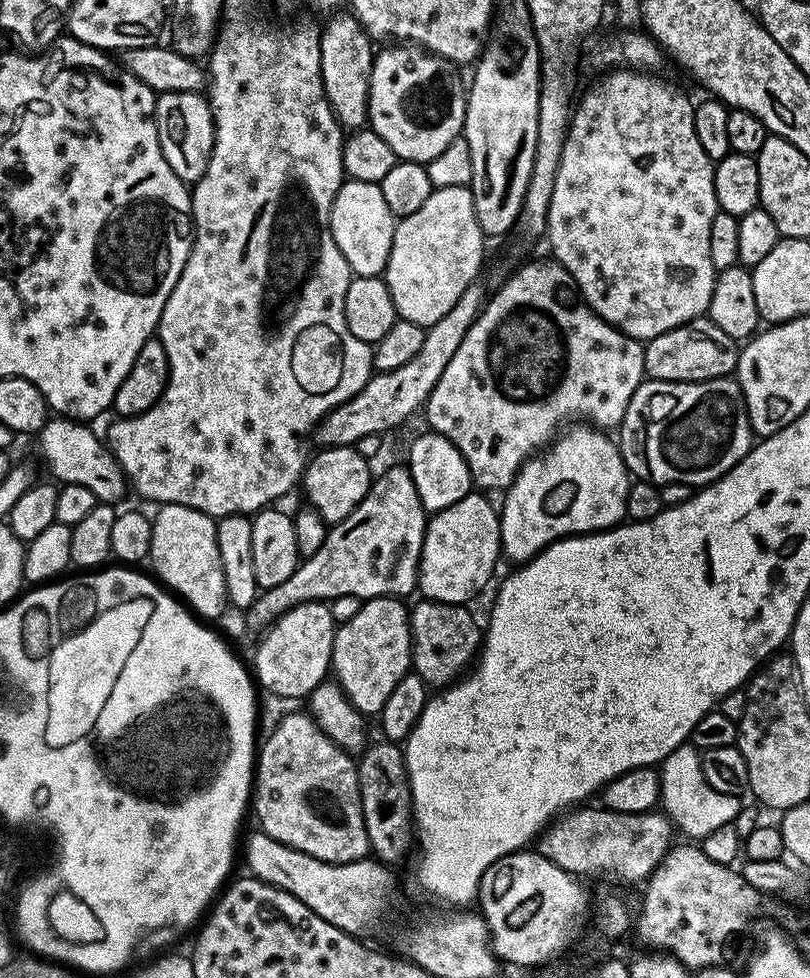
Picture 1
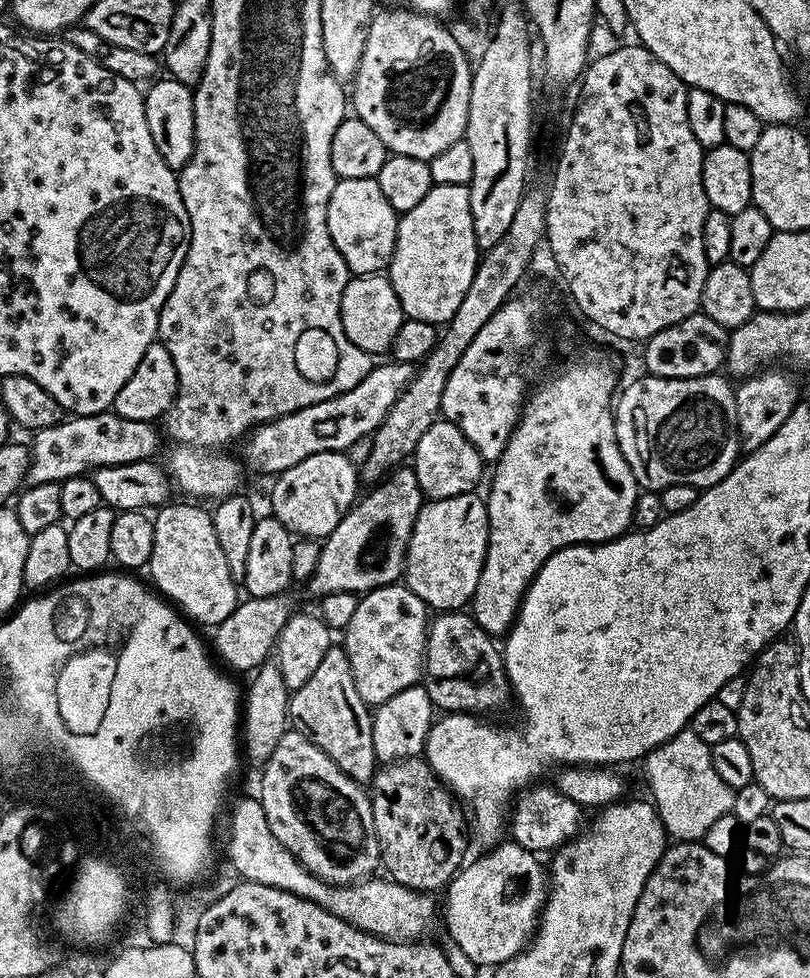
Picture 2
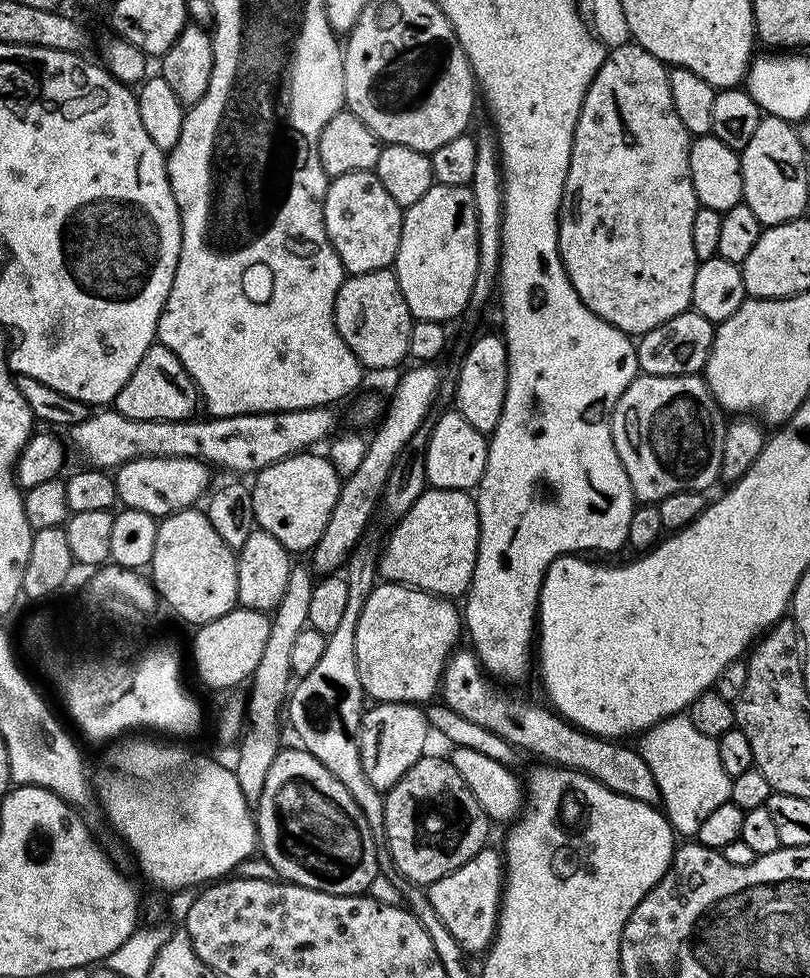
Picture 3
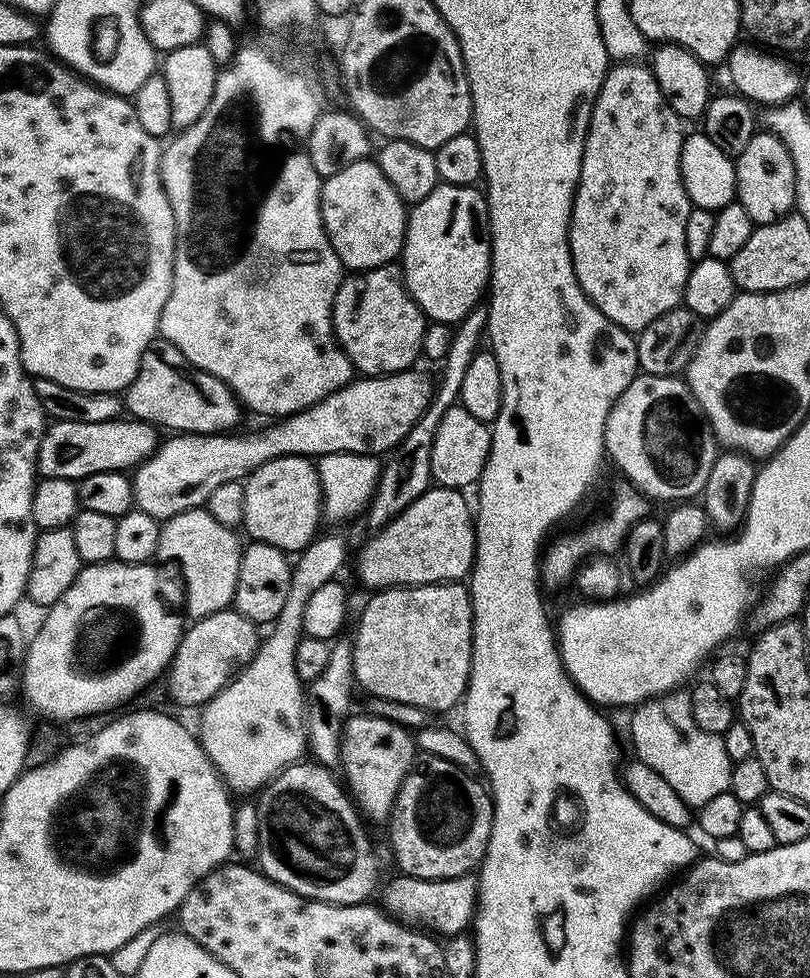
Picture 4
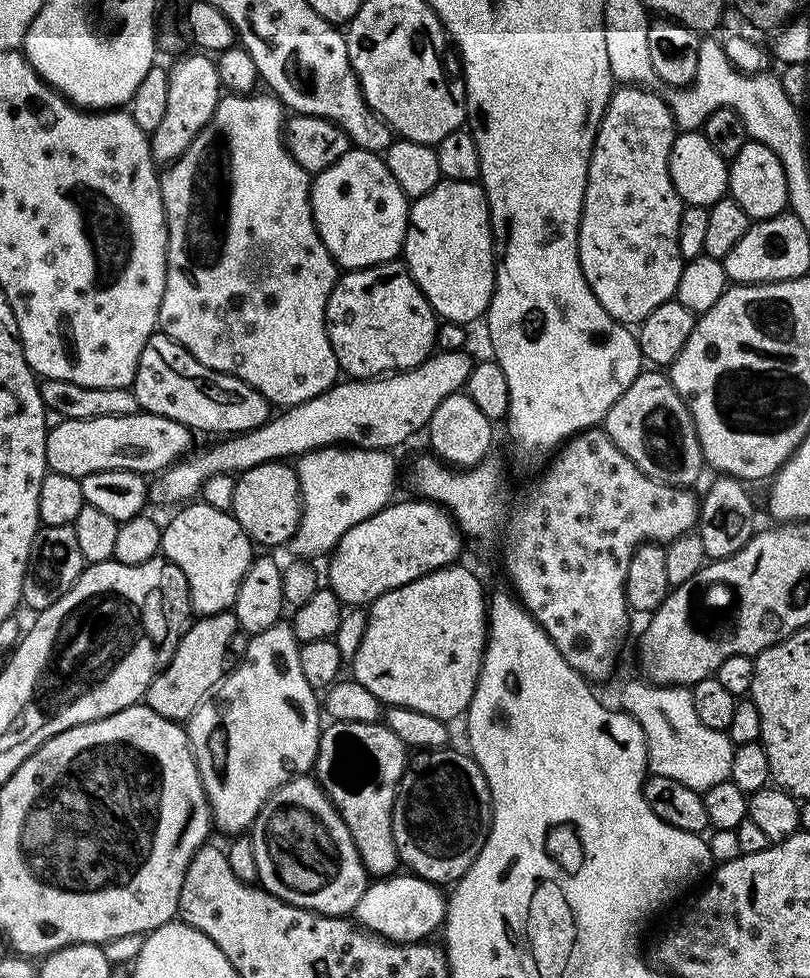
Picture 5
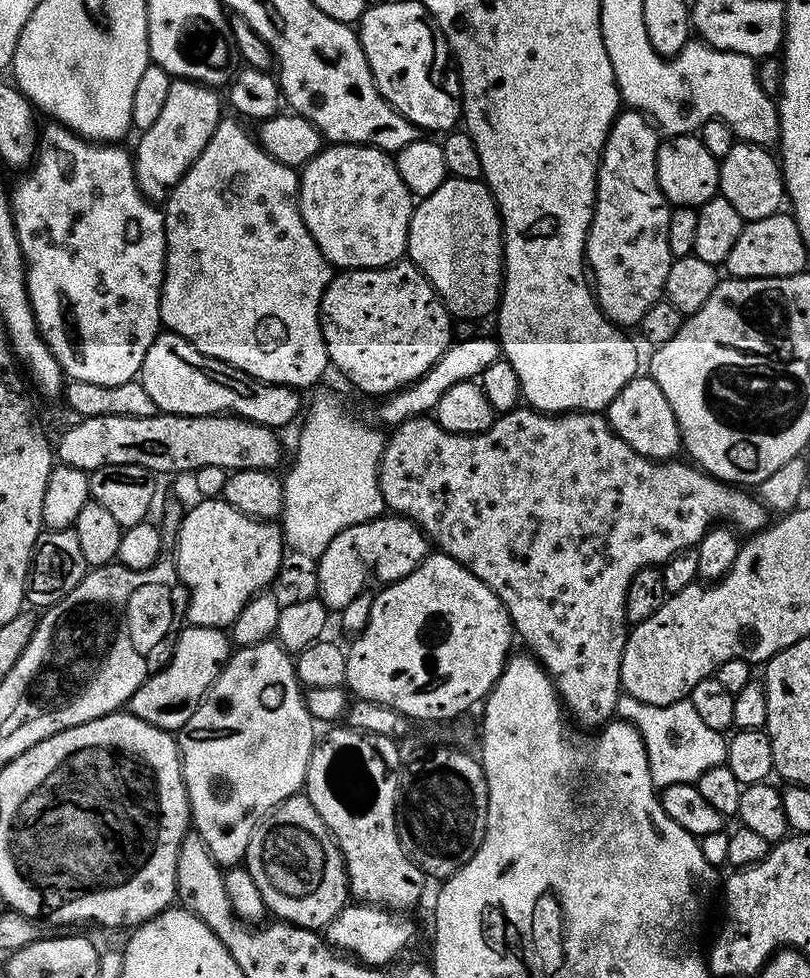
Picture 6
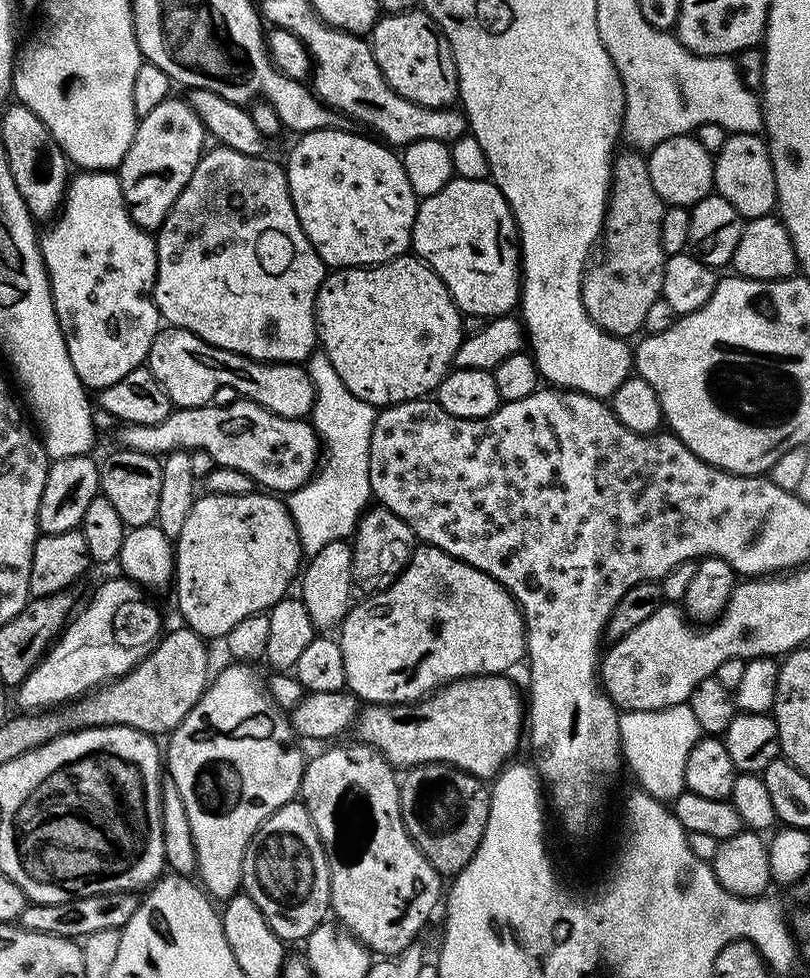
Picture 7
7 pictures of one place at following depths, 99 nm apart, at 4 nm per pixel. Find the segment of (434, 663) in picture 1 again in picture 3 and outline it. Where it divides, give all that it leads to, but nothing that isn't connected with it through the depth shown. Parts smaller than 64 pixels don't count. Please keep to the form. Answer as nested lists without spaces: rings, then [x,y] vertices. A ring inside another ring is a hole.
[[[460,646],[448,657],[444,672],[440,676],[439,699],[454,714],[462,714],[462,718],[470,718],[470,722],[478,722],[478,726],[486,726],[494,734],[506,738],[514,747],[525,753],[533,752],[541,756],[541,761],[557,768],[575,768],[577,772],[585,772],[594,777],[602,786],[622,794],[626,798],[634,798],[638,802],[646,802],[653,806],[660,804],[658,782],[654,782],[654,774],[650,774],[650,766],[640,757],[635,747],[627,748],[627,743],[605,740],[581,732],[567,720],[561,719],[555,711],[547,707],[539,708],[520,696],[511,696],[503,692],[501,685],[489,677],[480,664],[471,647]]]

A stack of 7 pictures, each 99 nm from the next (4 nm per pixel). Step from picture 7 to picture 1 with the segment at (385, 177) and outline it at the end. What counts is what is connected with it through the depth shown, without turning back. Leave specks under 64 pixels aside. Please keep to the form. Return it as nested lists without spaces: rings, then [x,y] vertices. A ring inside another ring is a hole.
[[[345,179],[334,198],[334,206],[330,214],[330,230],[338,250],[342,250],[342,258],[350,266],[356,276],[380,276],[388,265],[392,239],[398,218],[386,206],[386,198],[382,198],[379,184]]]

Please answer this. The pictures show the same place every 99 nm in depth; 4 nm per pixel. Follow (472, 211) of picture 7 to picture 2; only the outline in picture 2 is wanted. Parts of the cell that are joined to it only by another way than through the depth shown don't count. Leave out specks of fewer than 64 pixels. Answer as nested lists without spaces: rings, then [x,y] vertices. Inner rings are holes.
[[[433,184],[426,198],[414,210],[403,213],[402,222],[397,223],[396,249],[386,272],[407,319],[444,326],[466,298],[477,263],[468,185]]]

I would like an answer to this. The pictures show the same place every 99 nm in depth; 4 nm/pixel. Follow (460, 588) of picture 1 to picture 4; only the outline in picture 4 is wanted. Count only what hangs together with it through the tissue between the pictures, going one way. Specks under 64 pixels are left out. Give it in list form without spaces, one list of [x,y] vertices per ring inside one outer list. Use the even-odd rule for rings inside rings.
[[[430,486],[402,514],[398,514],[385,526],[371,533],[372,537],[364,544],[360,557],[356,560],[356,572],[368,590],[383,590],[418,584],[443,584],[460,582],[471,573],[476,560],[476,525],[474,508],[463,491],[458,488]]]

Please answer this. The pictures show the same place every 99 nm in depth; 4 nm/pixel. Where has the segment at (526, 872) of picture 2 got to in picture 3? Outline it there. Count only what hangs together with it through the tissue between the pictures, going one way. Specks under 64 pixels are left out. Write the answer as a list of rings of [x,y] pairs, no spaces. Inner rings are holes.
[[[486,846],[466,866],[438,878],[438,882],[427,885],[428,901],[434,906],[438,918],[446,922],[446,930],[458,938],[465,953],[487,953],[496,939],[496,929],[500,918],[500,897],[504,883],[504,862],[499,851]]]

